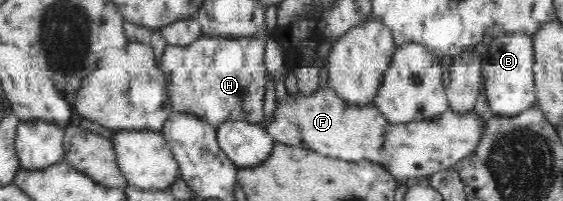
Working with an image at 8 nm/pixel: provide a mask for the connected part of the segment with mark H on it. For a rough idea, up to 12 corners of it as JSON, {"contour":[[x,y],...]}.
{"contour":[[202,35],[158,65],[175,113],[264,120],[265,36]]}

